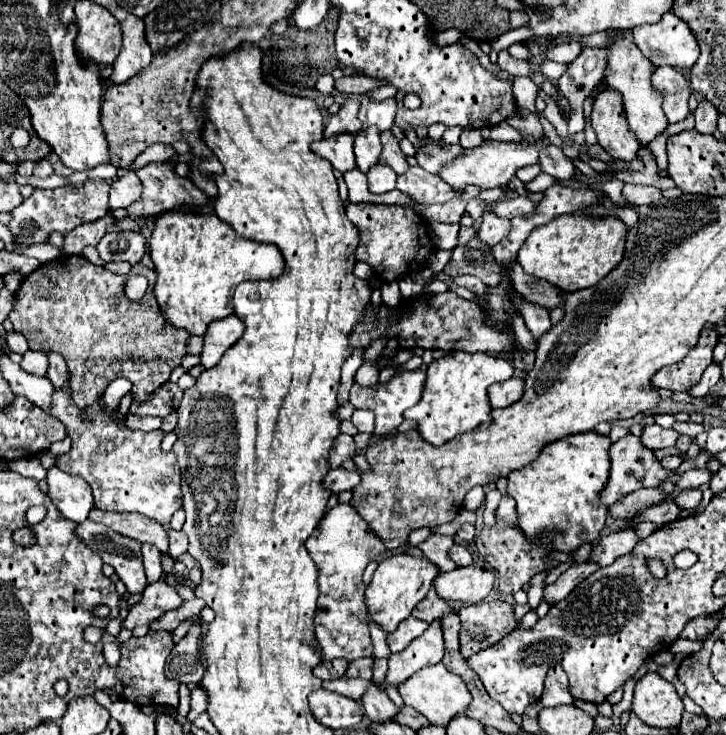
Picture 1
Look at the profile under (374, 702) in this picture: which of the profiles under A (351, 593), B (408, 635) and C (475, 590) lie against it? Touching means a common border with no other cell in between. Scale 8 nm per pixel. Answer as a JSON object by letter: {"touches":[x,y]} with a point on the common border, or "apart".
{"A":"apart","B":"apart","C":"apart"}

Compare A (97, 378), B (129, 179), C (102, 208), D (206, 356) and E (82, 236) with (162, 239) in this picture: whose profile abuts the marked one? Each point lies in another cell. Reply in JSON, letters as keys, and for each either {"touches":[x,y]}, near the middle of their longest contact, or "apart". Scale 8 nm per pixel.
{"A":{"touches":[162,309]},"B":"apart","C":"apart","D":{"touches":[216,320]},"E":"apart"}

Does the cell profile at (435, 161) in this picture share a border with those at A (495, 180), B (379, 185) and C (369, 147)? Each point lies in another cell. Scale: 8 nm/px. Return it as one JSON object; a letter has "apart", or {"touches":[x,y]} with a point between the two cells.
{"A":{"touches":[450,161]},"B":"apart","C":"apart"}

